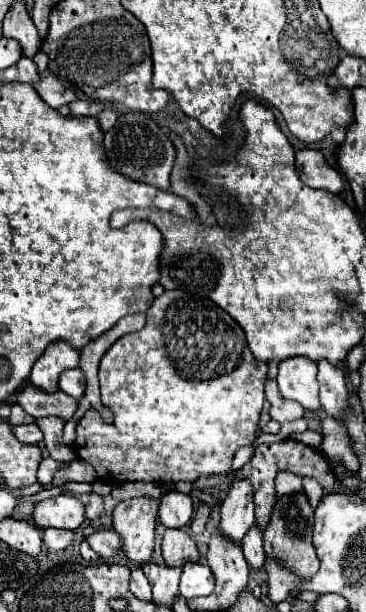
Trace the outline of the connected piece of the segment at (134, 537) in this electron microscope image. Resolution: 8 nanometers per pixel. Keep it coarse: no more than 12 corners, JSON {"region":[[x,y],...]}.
{"region":[[133,498],[113,510],[127,560],[151,560],[157,502]]}

